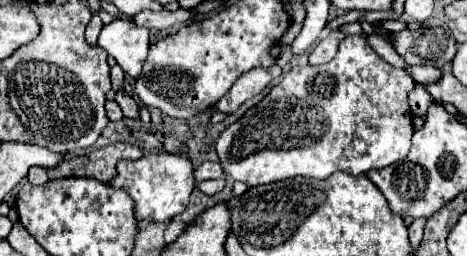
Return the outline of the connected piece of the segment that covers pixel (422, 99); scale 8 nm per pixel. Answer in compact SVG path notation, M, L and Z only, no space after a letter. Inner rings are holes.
M417 84L415 92L411 92L411 112L417 116L425 116L429 102L433 102L431 96L427 96L427 92L423 92L423 86Z

